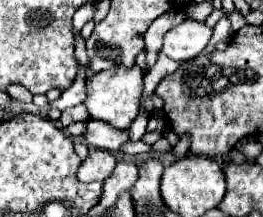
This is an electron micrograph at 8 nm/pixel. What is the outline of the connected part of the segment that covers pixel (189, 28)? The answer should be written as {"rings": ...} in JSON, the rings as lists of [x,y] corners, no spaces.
{"rings":[[[185,19],[171,31],[167,31],[163,41],[163,53],[175,61],[187,61],[197,57],[209,43],[213,29],[205,23]]]}

